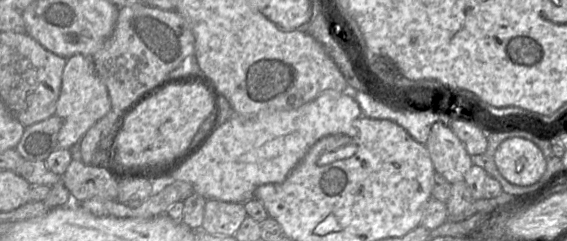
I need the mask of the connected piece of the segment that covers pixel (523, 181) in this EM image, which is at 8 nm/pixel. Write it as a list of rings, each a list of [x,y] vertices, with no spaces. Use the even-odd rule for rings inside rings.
[[[521,137],[505,139],[495,152],[495,164],[502,177],[517,186],[537,183],[546,170],[543,151]]]

